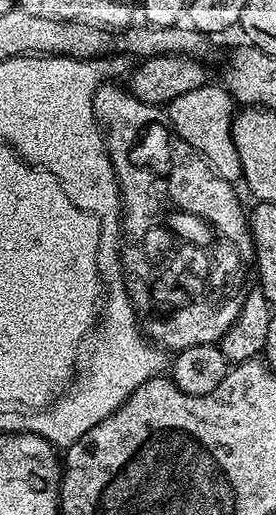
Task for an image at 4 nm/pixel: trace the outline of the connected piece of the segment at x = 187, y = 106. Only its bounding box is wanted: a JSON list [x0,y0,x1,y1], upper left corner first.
[166,83,241,183]

